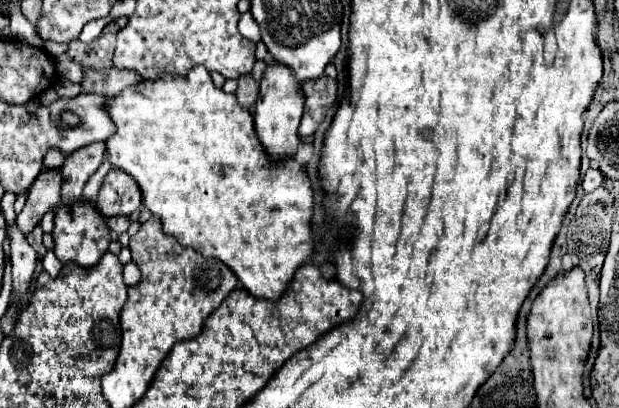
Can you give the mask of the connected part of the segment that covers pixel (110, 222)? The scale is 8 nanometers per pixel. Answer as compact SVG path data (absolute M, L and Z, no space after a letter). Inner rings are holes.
M110 217L110 219L106 219L106 225L108 225L110 231L120 235L120 233L124 233L130 227L130 221L126 217Z

